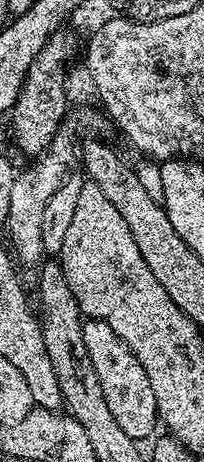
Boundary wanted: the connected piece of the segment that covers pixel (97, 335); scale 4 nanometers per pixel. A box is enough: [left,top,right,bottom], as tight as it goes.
[82,320,159,440]

